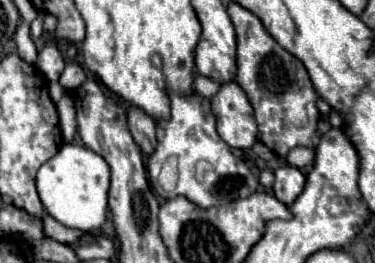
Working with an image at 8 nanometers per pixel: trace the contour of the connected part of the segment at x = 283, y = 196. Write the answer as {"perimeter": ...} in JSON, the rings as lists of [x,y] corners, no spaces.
{"perimeter":[[[283,165],[283,167],[275,169],[275,183],[273,183],[271,191],[281,203],[285,203],[289,207],[301,193],[303,185],[305,185],[303,173],[297,167]]]}

